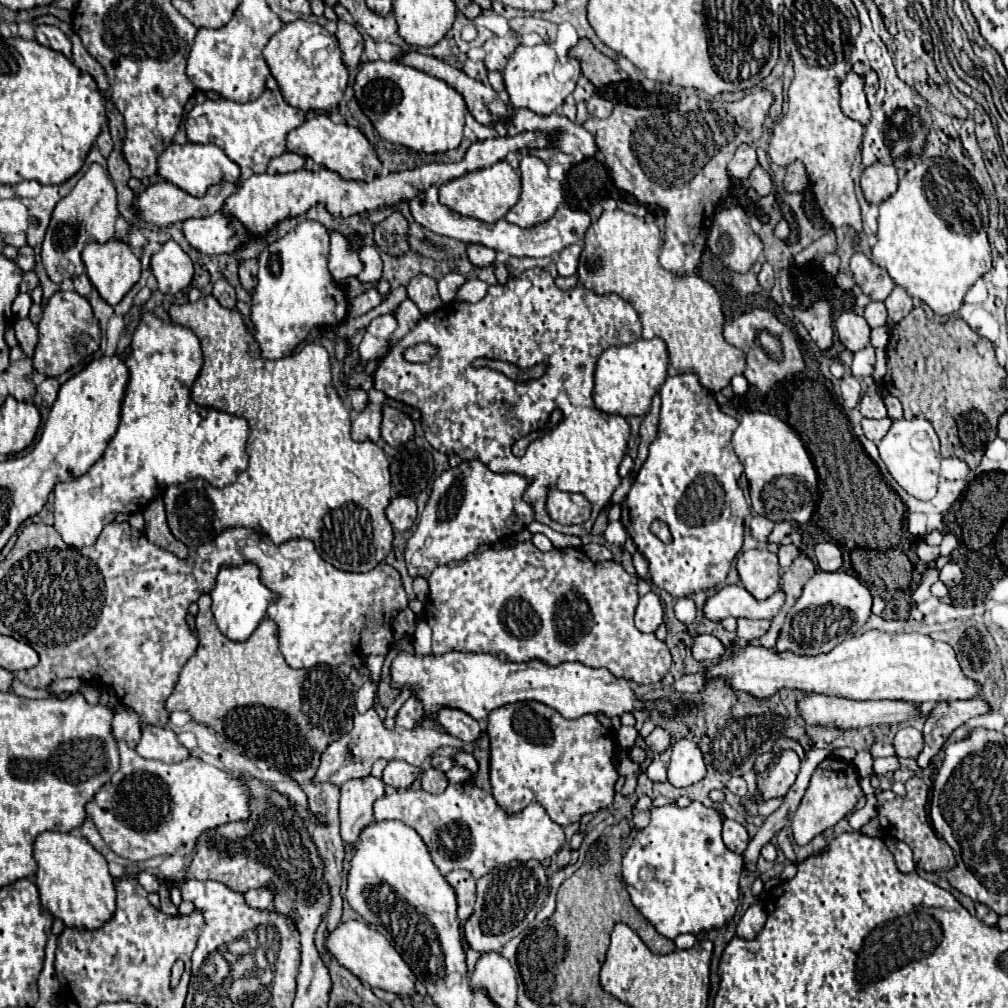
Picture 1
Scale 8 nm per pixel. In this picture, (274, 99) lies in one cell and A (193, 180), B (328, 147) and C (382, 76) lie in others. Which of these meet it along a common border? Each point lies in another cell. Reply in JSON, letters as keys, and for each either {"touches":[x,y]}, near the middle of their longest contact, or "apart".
{"A":{"touches":[219,148]},"B":{"touches":[291,131]},"C":"apart"}

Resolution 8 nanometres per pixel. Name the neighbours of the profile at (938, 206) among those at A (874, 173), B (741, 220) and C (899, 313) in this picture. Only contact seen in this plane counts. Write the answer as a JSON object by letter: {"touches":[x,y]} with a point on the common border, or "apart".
{"A":{"touches":[892,194]},"B":"apart","C":{"touches":[904,289]}}

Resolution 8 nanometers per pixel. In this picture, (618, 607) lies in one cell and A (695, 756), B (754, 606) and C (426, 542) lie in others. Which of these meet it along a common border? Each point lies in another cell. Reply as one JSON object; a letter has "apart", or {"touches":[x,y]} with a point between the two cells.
{"A":"apart","B":"apart","C":{"touches":[449,563]}}

